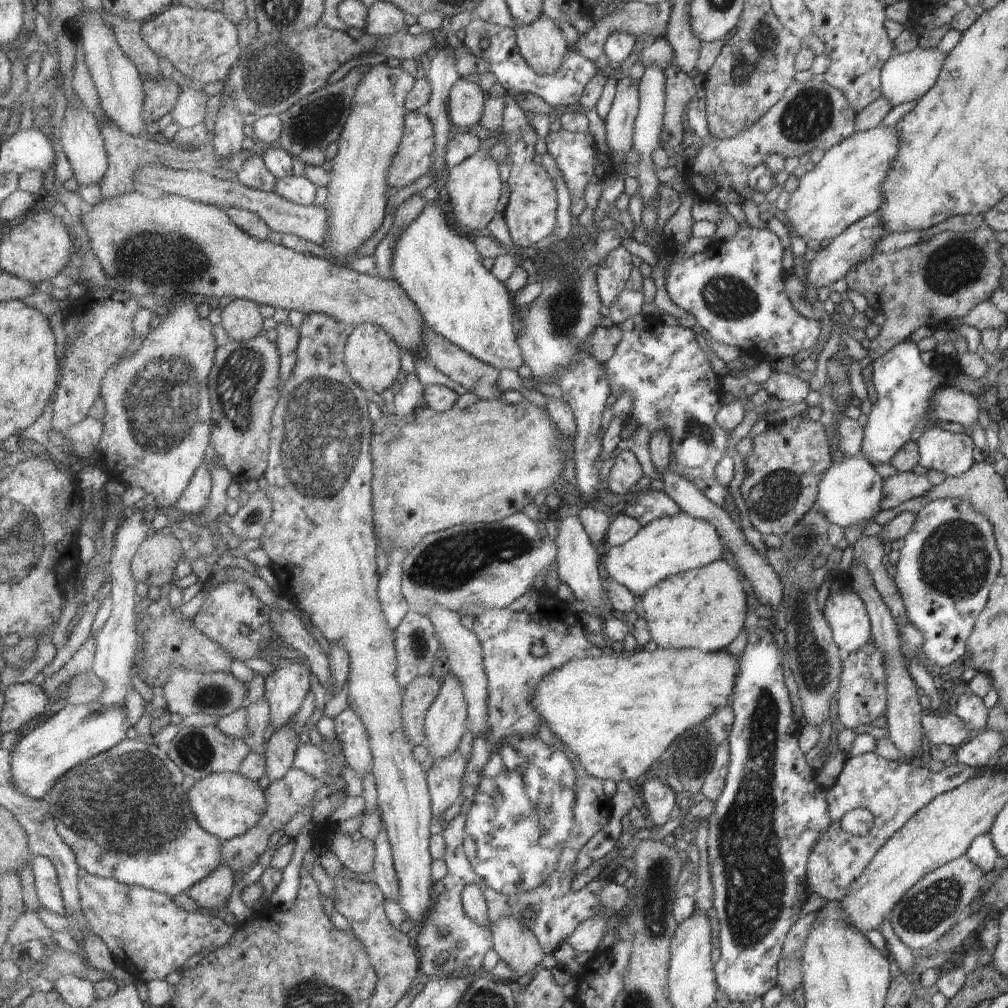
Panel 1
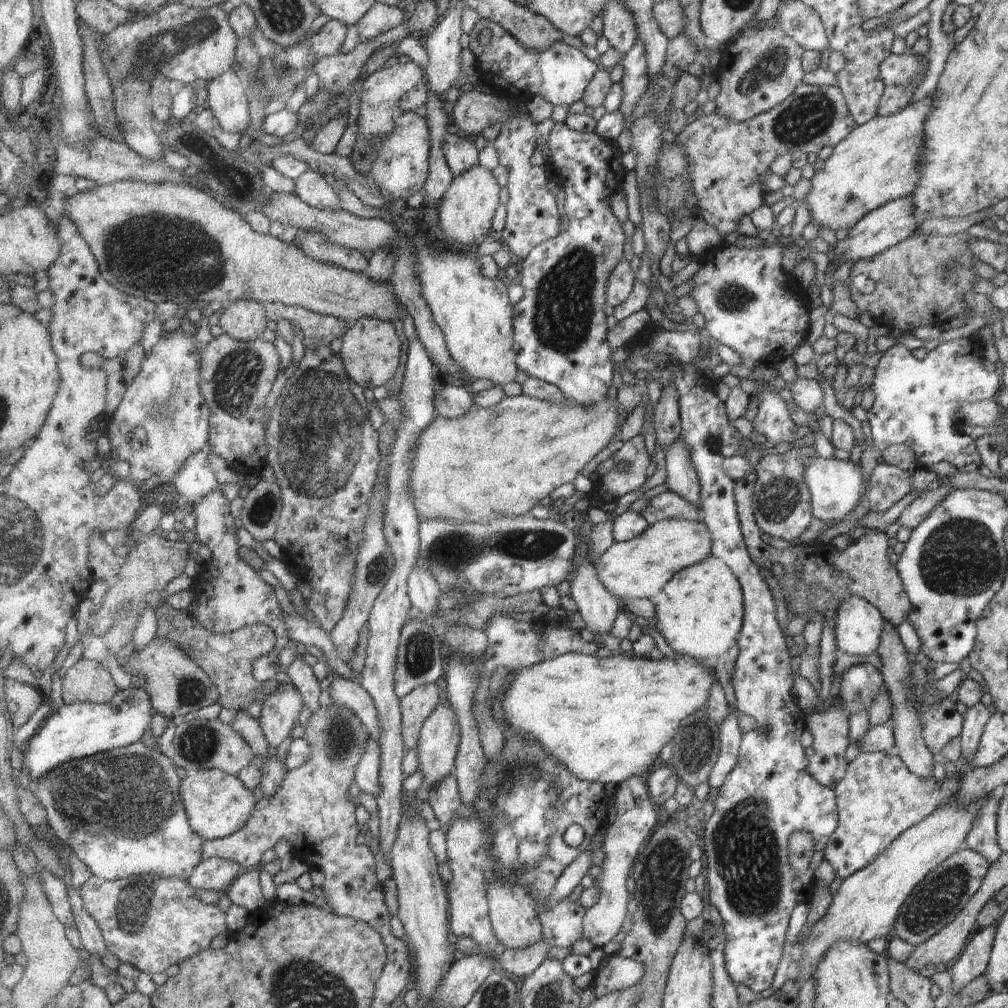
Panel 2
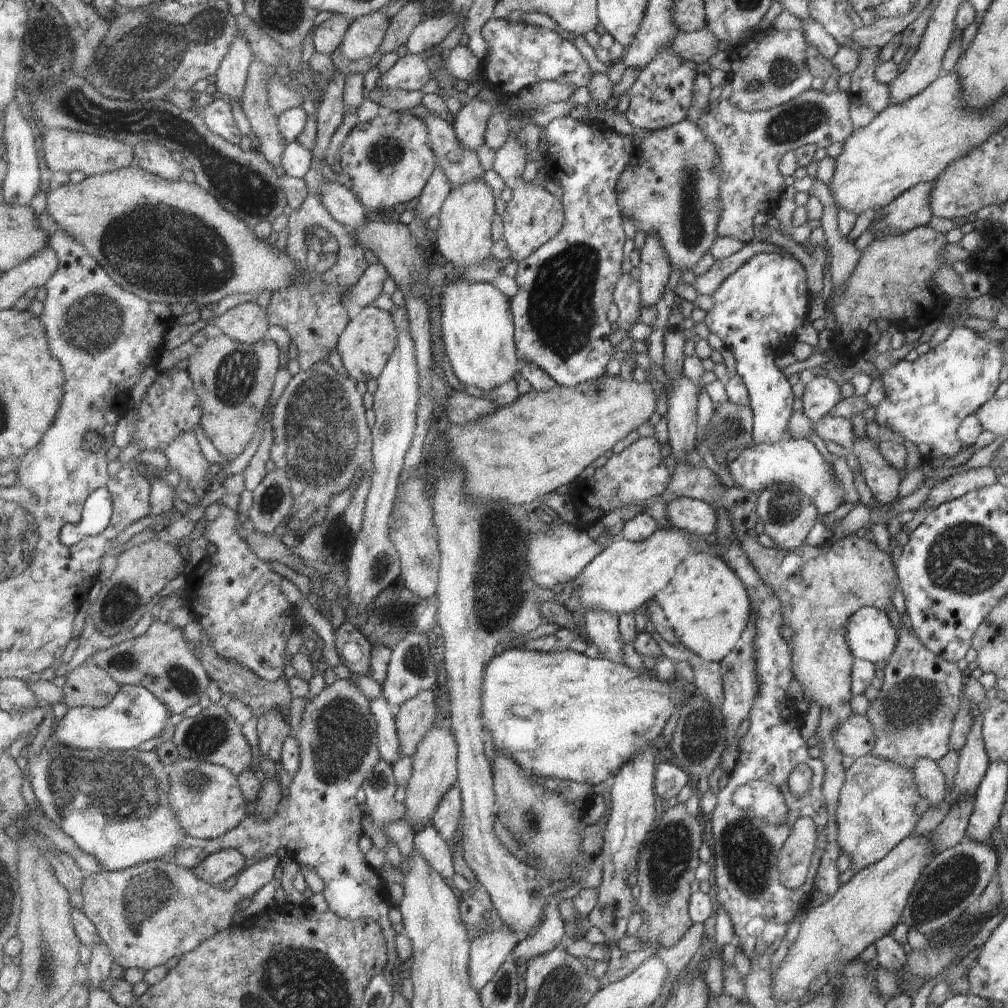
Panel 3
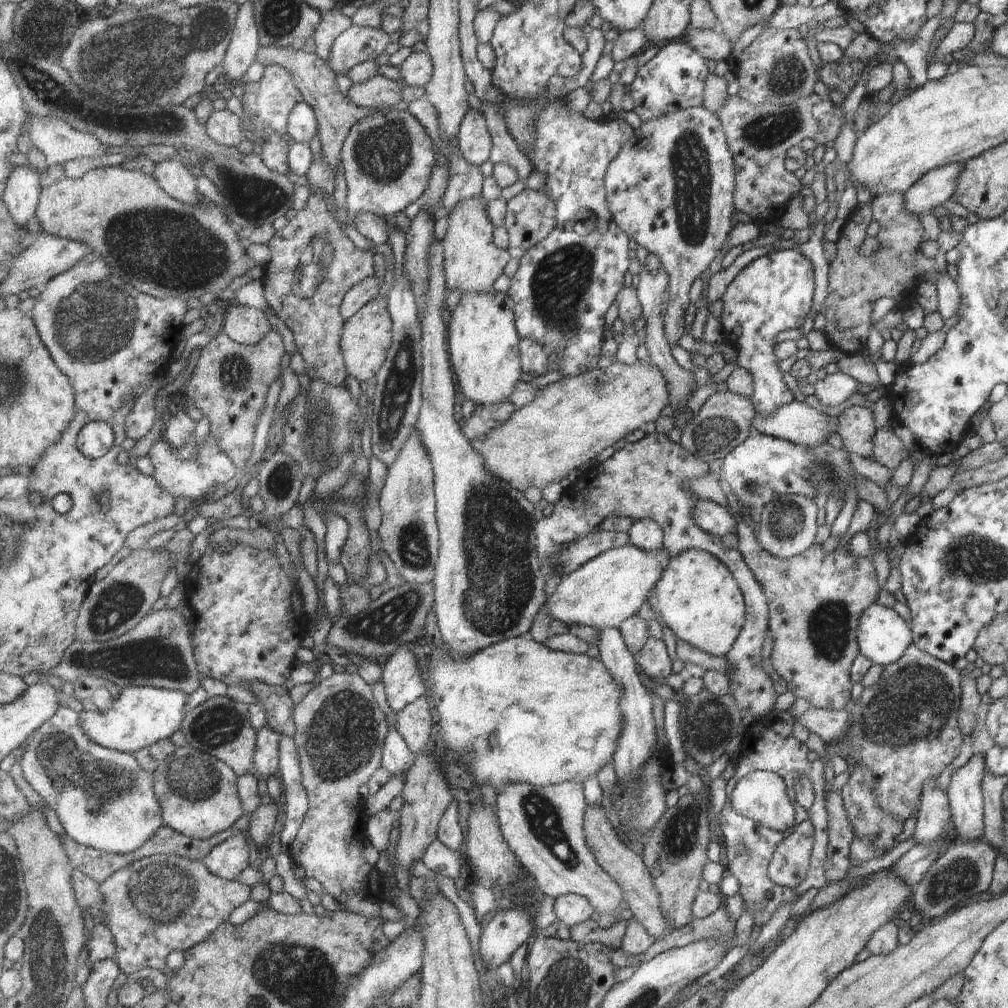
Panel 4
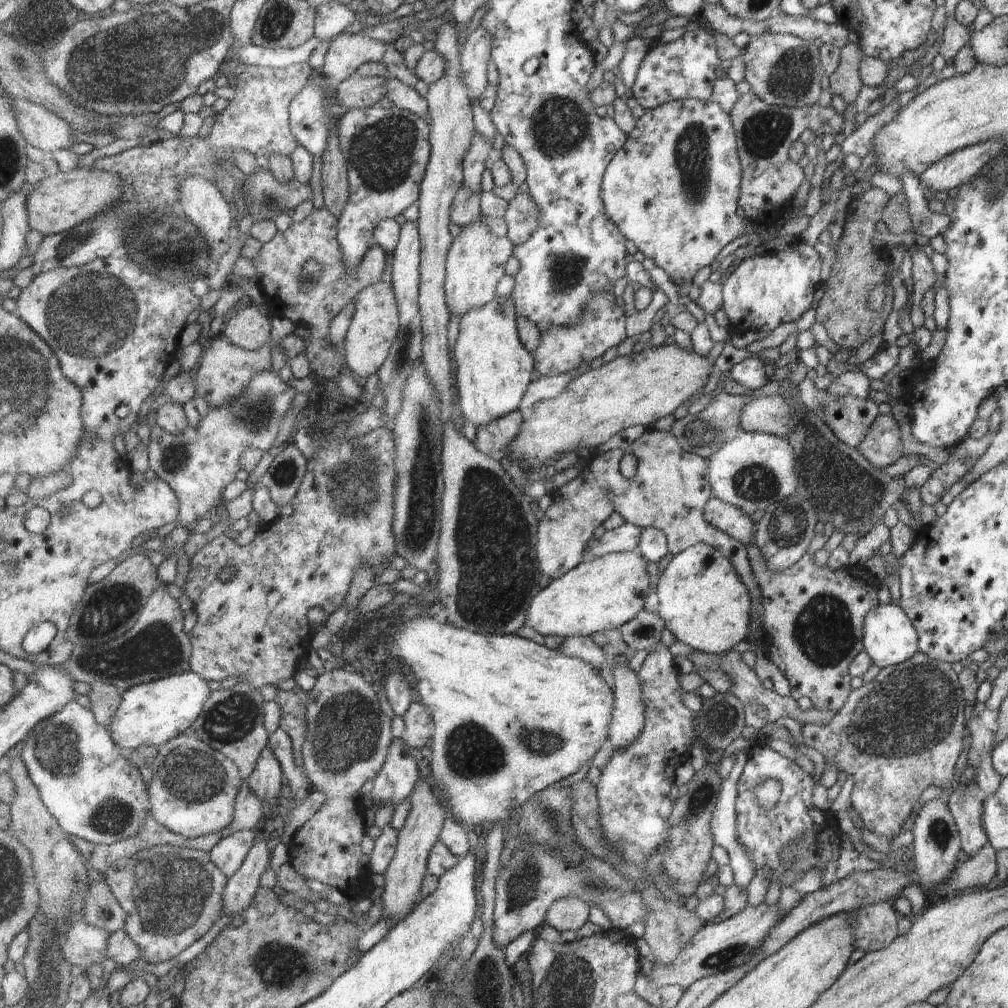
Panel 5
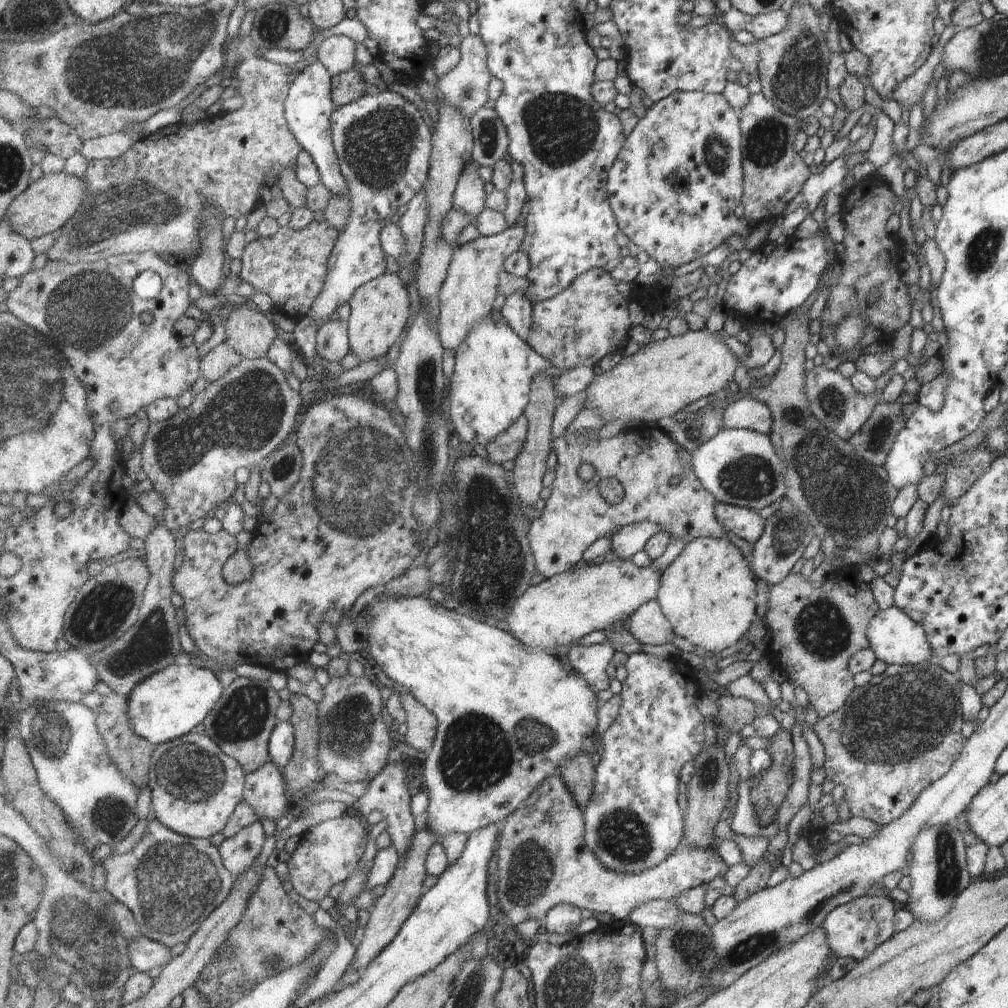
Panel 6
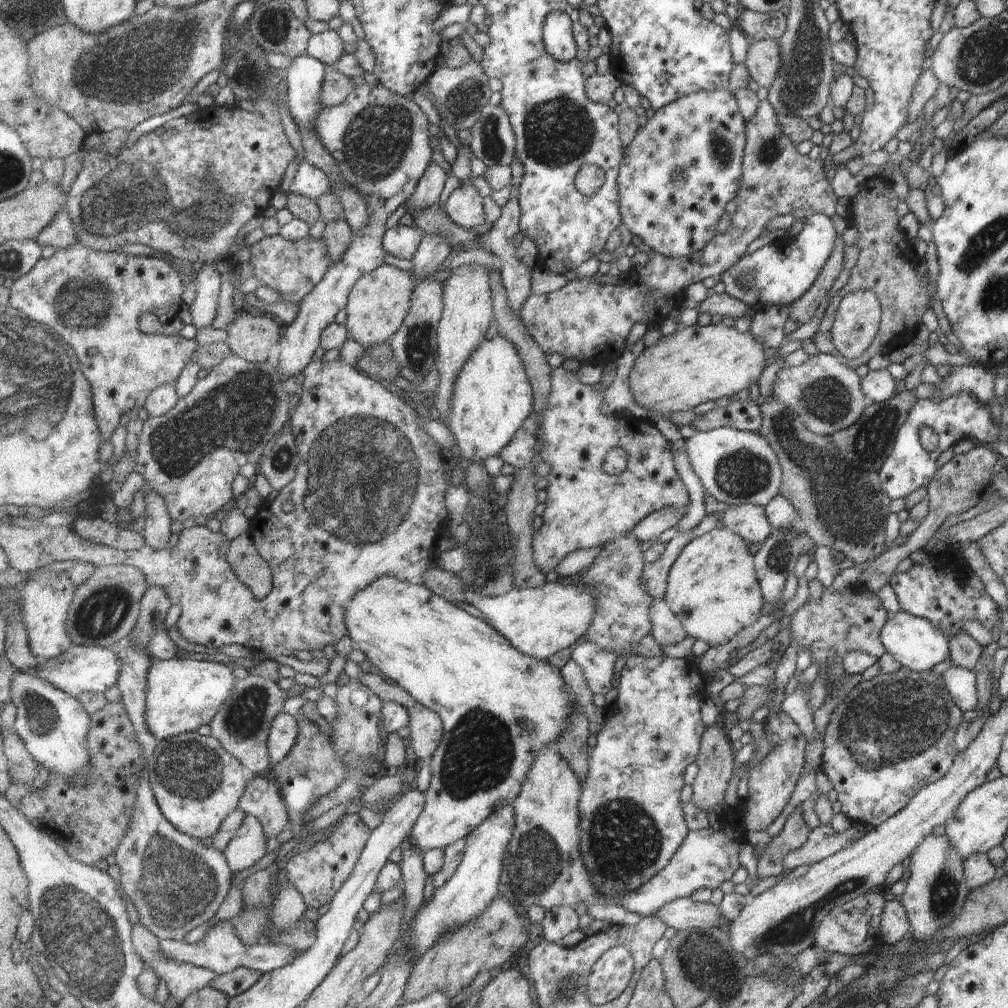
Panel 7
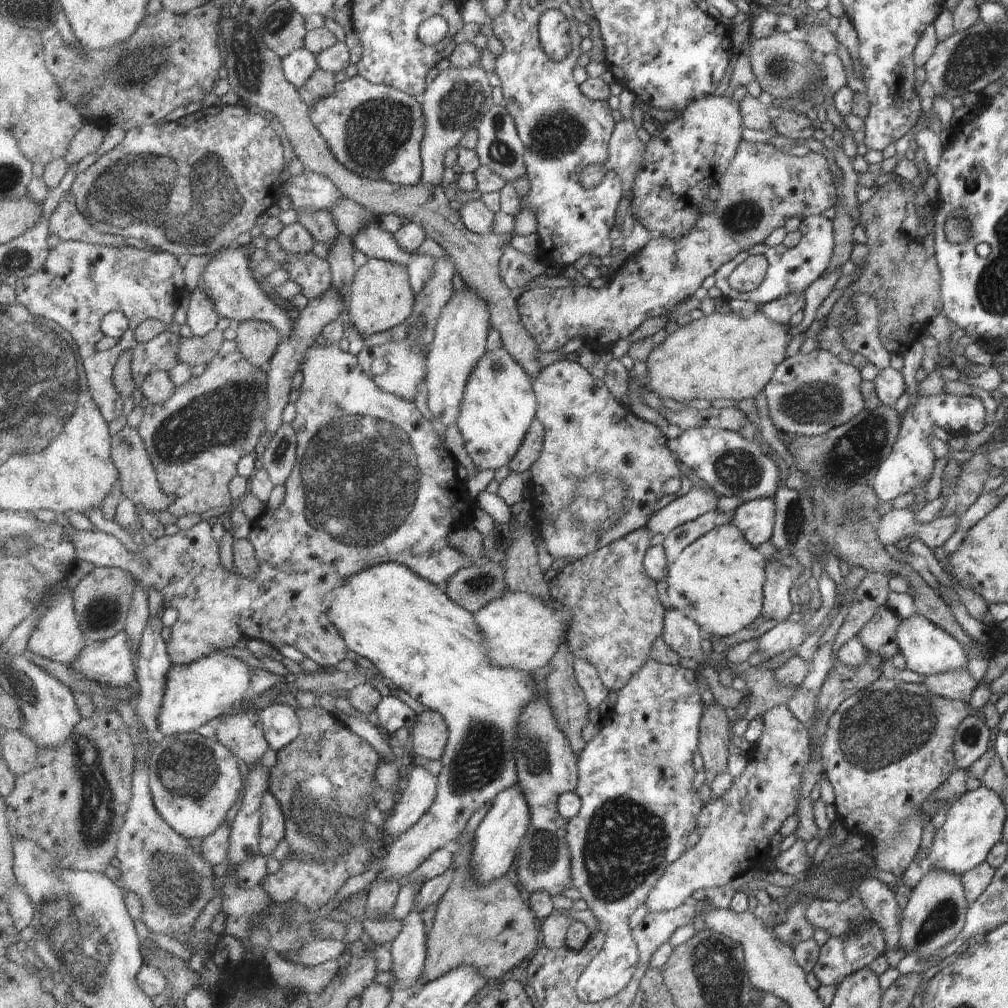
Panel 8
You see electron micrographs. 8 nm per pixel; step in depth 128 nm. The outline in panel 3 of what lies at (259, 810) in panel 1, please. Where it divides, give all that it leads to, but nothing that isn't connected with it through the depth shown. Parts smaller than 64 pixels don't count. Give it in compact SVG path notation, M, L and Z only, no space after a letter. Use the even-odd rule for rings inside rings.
M181 758L175 766L169 768L172 781L170 792L172 807L187 835L213 840L237 828L245 818L248 818L249 801L241 790L237 774L227 767L207 761Z

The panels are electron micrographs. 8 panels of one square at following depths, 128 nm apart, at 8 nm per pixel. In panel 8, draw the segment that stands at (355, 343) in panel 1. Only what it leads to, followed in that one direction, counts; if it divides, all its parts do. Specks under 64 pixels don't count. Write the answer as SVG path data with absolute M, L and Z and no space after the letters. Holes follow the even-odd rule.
M370 259L358 268L354 278L350 299L347 300L348 314L358 332L370 337L403 325L412 315L415 298L409 282L409 271L404 264L385 259Z

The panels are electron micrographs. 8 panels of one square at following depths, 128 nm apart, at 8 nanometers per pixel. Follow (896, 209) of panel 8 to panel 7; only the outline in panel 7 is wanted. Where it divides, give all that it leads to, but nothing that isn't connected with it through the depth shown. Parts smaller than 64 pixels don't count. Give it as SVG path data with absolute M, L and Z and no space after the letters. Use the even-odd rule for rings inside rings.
M883 186L881 190L873 192L861 188L857 196L849 198L849 213L846 217L848 227L853 225L857 228L858 241L854 244L858 250L858 258L855 265L849 271L847 283L840 291L837 291L828 302L823 312L823 318L819 322L811 340L819 353L825 353L835 357L840 354L835 350L830 339L830 328L834 312L837 310L838 302L847 294L855 291L869 291L875 295L880 306L880 321L877 332L871 344L855 360L845 359L847 368L855 369L861 364L866 364L869 357L875 355L887 355L897 347L905 346L911 342L916 332L916 325L920 322L921 315L929 308L927 291L927 272L921 278L916 274L915 266L918 258L913 246L899 228L899 218L893 214L895 206L899 201L889 186Z

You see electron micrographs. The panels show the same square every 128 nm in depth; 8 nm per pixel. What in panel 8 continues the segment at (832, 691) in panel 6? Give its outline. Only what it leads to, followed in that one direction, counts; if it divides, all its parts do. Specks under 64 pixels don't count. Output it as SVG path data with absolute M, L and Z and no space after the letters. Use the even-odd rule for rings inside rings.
M883 604L878 606L856 636L867 652L887 661L899 654L895 644L895 629L899 621L900 618Z

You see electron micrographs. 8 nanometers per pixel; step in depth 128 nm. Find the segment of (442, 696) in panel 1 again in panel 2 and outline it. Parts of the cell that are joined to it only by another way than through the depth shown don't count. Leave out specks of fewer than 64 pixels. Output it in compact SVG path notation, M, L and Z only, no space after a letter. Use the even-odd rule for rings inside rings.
M445 698L444 701L440 702L436 710L432 712L432 715L425 720L424 727L420 732L420 743L417 748L419 758L418 769L424 776L422 785L427 784L427 790L440 783L444 776L455 772L461 739L462 730L457 713L448 701L448 698Z

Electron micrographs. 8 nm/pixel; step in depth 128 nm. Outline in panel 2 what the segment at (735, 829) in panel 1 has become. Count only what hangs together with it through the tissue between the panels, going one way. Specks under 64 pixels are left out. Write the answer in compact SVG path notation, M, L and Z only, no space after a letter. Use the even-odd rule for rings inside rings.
M651 322L651 324L652 326L647 327L641 334L627 344L628 357L623 363L617 365L616 368L618 369L619 373L623 372L623 368L625 368L625 370L635 374L636 378L651 378L653 380L657 380L657 382L659 382L662 386L662 392L666 391L670 387L674 387L674 389L677 391L678 401L680 402L680 417L682 420L682 435L680 438L689 445L690 457L693 466L697 471L697 478L700 486L700 508L702 515L701 521L708 527L708 531L711 533L711 556L722 560L725 565L728 565L731 571L735 574L736 579L740 583L740 588L744 593L744 624L740 628L740 639L737 640L737 648L739 652L735 661L734 669L732 671L732 679L730 682L735 697L734 714L736 715L741 712L741 714L747 714L747 716L751 716L751 718L755 720L755 726L753 726L753 728L751 728L749 731L741 732L740 746L739 751L737 751L736 764L732 768L732 771L728 772L728 776L725 778L724 783L718 788L717 798L715 798L715 802L713 802L713 813L700 832L700 835L702 835L704 850L703 873L706 878L704 895L706 895L706 900L708 900L708 902L717 909L717 912L719 912L719 916L721 917L721 928L723 930L724 941L721 943L720 949L724 958L723 968L725 968L725 972L727 972L734 985L744 984L751 992L757 995L759 992L761 992L761 990L769 988L773 980L775 968L777 968L779 958L781 958L781 952L783 952L783 940L785 940L784 936L785 931L787 930L787 920L789 920L791 910L793 910L793 907L797 906L799 903L810 902L812 892L815 889L813 882L815 869L822 860L822 850L825 846L825 843L827 842L827 839L829 836L831 836L833 830L835 830L836 804L833 791L831 789L822 787L815 779L813 780L813 777L809 776L809 773L806 771L808 758L803 753L804 748L801 747L801 744L799 743L801 730L803 730L805 727L804 714L798 710L796 702L789 692L789 689L791 688L789 661L791 658L787 655L787 645L785 645L786 642L783 640L783 636L781 636L781 631L783 630L779 628L779 625L777 625L777 621L775 620L773 597L769 593L765 582L761 579L761 576L759 576L759 572L755 567L755 561L748 555L747 546L745 546L743 536L740 532L739 518L736 515L734 492L735 482L731 480L729 476L727 476L727 473L724 472L723 460L737 454L737 448L739 448L739 445L743 444L745 440L733 428L733 426L731 426L731 424L725 420L726 414L723 414L723 403L719 402L719 400L715 398L715 394L713 394L714 390L711 390L711 387L713 386L711 386L711 384L707 384L705 388L703 388L703 386L699 386L699 384L697 384L698 370L696 368L695 359L697 358L697 353L699 352L699 346L701 346L701 342L699 342L699 336L697 336L696 330L690 327L687 331L682 332L675 330L664 330L659 332L655 330L655 325L653 325L653 322ZM653 351L657 352L657 354L665 355L666 360L658 362L657 360L653 360L653 358L649 356L649 354L651 354ZM797 831L807 833L811 837L811 840L813 840L813 852L808 864L809 868L802 872L798 880L792 880L790 879L789 875L791 868L788 864L787 839L788 836L791 836L791 834Z

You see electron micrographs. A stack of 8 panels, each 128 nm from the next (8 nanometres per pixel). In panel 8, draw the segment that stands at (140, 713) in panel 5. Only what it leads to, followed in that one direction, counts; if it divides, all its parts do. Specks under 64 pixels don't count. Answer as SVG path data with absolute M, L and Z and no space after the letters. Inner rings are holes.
M209 654L201 657L189 664L173 663L167 673L165 683L163 702L157 717L160 731L164 736L175 736L178 734L190 733L198 731L203 725L208 725L211 721L217 720L219 716L229 711L231 706L235 706L237 702L245 700L251 692L251 670L245 664L245 660L236 656L227 656L227 654Z

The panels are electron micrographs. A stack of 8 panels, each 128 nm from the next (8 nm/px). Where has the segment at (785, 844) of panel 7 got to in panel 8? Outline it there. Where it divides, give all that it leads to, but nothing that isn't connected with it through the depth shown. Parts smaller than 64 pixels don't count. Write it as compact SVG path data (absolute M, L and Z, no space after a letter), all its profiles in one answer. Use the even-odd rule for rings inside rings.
M866 651L866 660L861 663L861 666L850 667L838 662L835 668L827 673L827 676L824 678L824 681L820 686L820 691L816 696L816 705L814 706L812 721L810 722L810 725L807 726L810 755L808 762L805 763L800 774L800 799L797 799L796 811L794 812L795 818L797 818L797 825L795 826L793 834L797 841L803 841L806 843L811 840L811 838L819 836L820 833L813 823L813 816L809 805L809 792L811 792L811 788L813 788L817 782L823 780L822 768L820 765L820 748L828 718L836 711L836 708L841 704L843 699L846 699L854 692L859 692L859 690L865 688L869 683L878 679L880 676L880 666L885 662L887 661L877 656L875 653L869 653Z

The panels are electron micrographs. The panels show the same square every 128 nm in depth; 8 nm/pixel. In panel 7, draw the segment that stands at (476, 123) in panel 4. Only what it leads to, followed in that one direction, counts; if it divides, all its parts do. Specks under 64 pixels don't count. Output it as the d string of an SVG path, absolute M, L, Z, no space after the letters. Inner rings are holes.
M470 177L460 183L446 199L444 204L448 215L466 229L481 226L486 222L484 197L471 183Z

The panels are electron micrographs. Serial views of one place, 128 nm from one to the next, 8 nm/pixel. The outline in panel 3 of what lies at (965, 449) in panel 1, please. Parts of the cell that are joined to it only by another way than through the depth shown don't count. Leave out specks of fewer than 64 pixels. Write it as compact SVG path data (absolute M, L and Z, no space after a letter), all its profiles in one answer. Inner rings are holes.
M955 327L942 343L917 359L899 359L880 374L884 395L872 420L915 444L922 461L953 458L964 447L955 434L958 424L992 398L1001 359L1002 342L987 342L967 327Z

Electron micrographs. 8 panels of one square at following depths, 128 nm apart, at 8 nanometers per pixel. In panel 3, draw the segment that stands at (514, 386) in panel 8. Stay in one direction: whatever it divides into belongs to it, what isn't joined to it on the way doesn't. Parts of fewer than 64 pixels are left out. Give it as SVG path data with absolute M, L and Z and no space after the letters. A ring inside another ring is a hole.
M465 277L447 283L439 295L441 338L448 360L461 383L490 393L512 381L521 361L516 345L512 299L493 282L469 282Z

